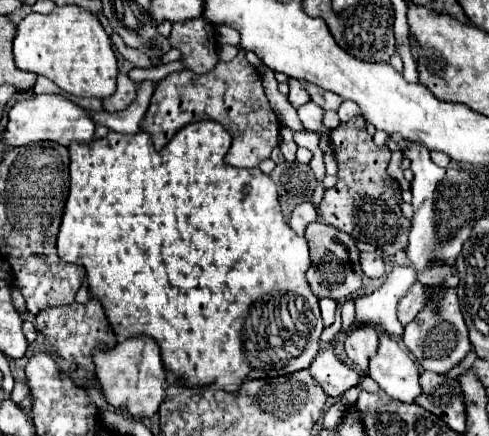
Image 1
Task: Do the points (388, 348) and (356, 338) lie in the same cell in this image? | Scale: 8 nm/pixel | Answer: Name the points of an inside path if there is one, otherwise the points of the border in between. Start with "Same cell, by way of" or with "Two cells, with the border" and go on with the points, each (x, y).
Two cells, with the border (366, 372), (368, 370), (368, 365), (371, 356), (375, 354), (375, 352), (377, 351), (378, 333), (380, 331)

